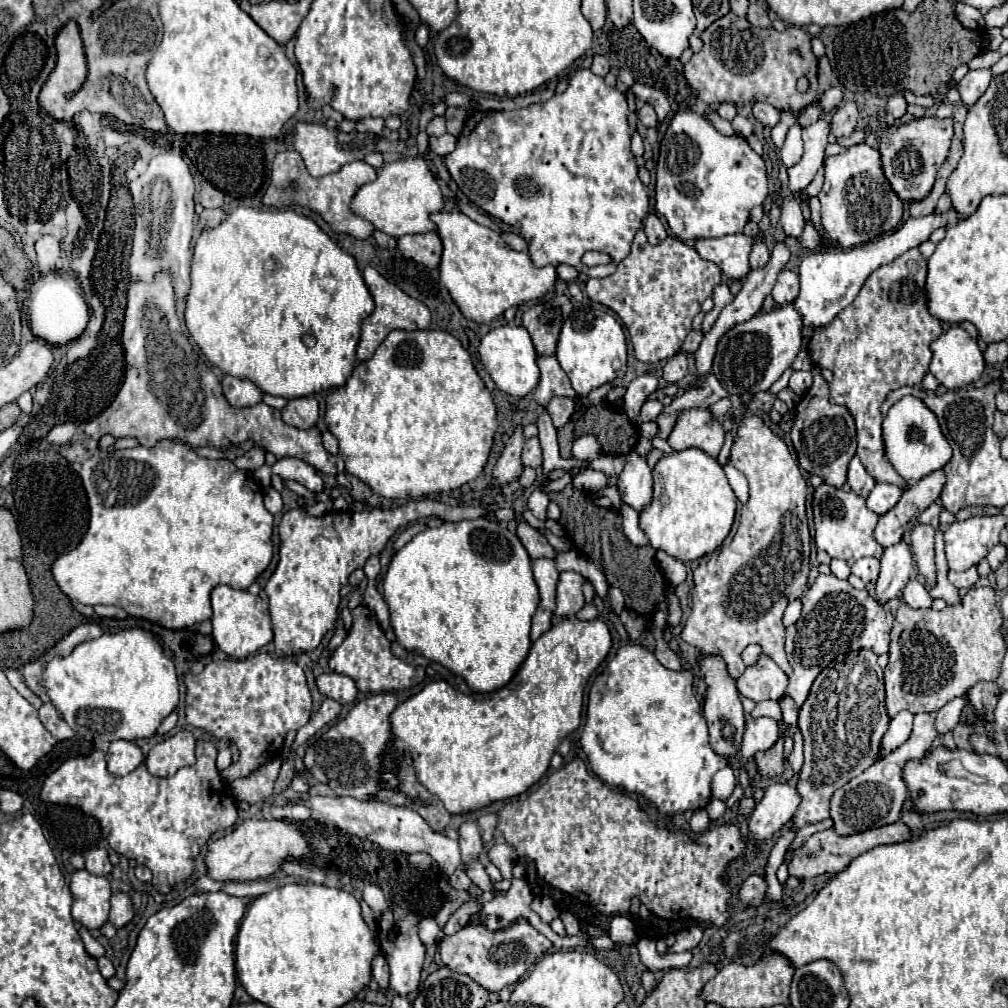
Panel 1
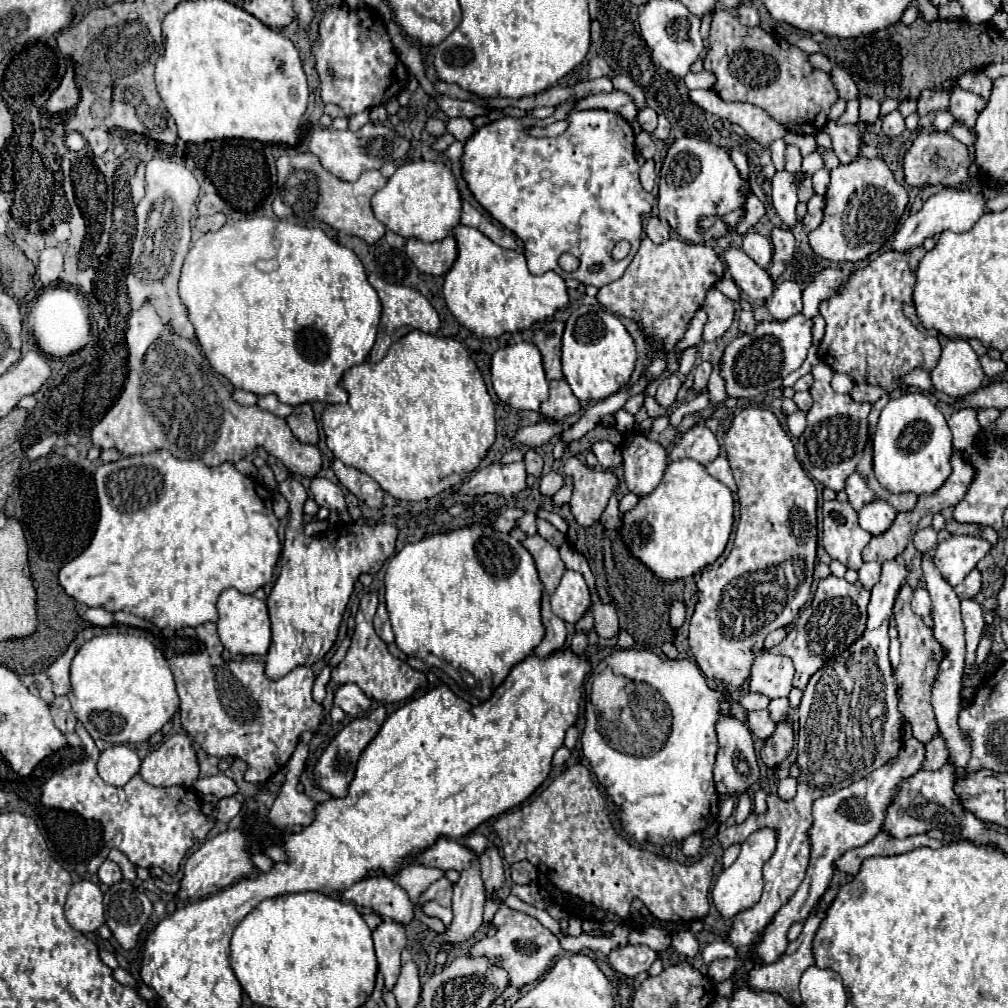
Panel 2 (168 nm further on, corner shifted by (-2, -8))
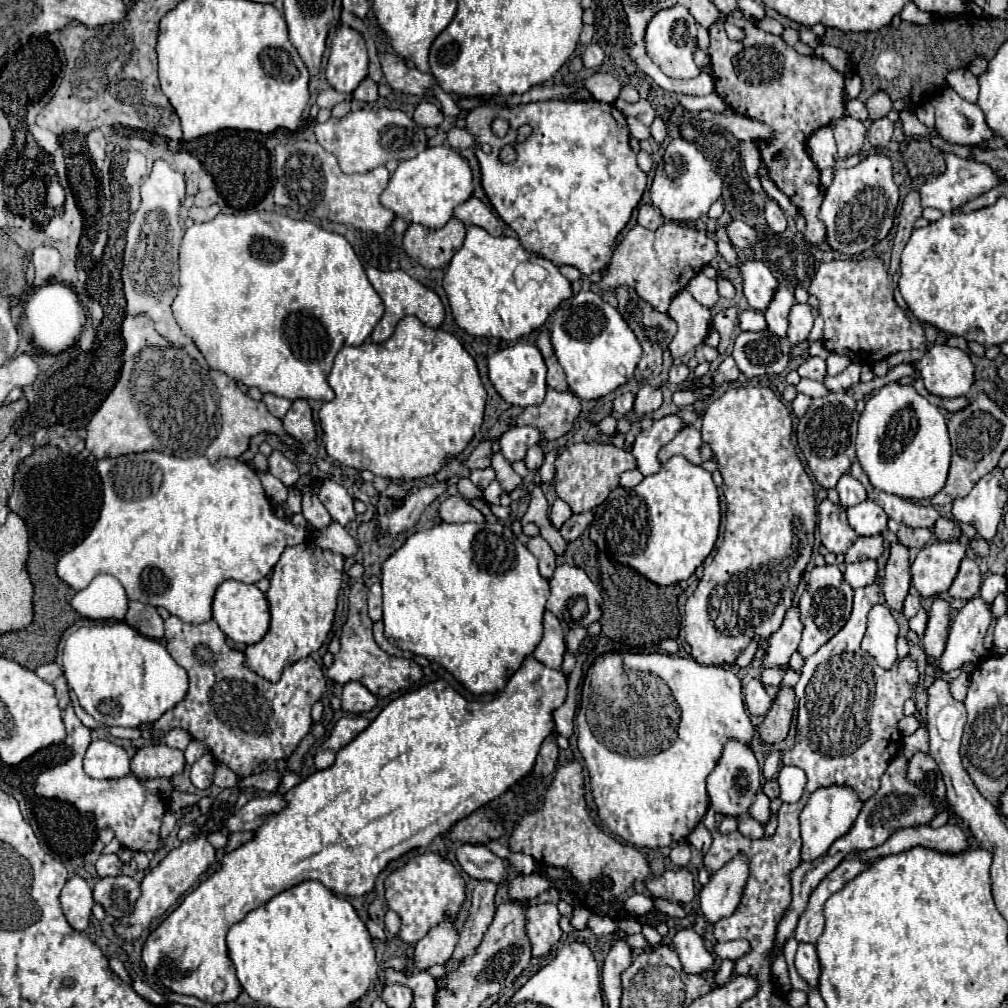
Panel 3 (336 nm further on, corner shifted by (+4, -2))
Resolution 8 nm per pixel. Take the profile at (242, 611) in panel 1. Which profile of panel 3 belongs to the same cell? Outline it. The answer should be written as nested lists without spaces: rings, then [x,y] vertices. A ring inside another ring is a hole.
[[[232,579],[224,581],[216,589],[216,595],[214,595],[212,619],[218,623],[218,627],[224,631],[224,635],[228,639],[232,639],[234,643],[254,645],[266,635],[268,623],[270,623],[266,595],[256,585],[248,585],[248,583],[240,583],[240,581],[232,581]]]

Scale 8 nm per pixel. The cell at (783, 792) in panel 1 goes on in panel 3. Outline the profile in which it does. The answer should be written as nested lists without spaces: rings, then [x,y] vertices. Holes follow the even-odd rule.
[[[744,853],[732,857],[722,869],[710,875],[710,881],[700,891],[700,909],[710,923],[722,917],[730,917],[744,893],[750,877],[748,857]]]

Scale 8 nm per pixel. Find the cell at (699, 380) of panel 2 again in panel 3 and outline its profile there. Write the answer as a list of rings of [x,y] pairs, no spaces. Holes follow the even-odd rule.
[[[700,345],[700,347],[694,351],[694,355],[690,357],[688,367],[690,367],[690,369],[696,369],[696,365],[700,365],[700,363],[704,363],[704,361],[714,361],[714,357],[718,357],[718,351],[716,351],[716,349],[712,349],[712,347],[708,347],[708,345]]]

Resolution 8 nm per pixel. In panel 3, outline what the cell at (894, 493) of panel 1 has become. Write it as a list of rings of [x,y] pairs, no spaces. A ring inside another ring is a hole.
[[[866,499],[854,507],[848,507],[848,523],[858,535],[880,535],[886,529],[888,515],[880,505]]]

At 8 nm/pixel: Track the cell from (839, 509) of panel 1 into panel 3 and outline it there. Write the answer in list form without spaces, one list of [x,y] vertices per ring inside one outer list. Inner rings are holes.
[[[824,499],[818,505],[818,531],[822,545],[834,555],[846,553],[858,539],[858,533],[848,525],[846,509],[830,499]]]

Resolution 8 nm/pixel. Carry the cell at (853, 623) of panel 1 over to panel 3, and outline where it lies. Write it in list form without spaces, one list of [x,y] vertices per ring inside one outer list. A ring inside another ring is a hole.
[[[824,565],[814,567],[806,585],[806,591],[800,597],[798,609],[800,609],[800,621],[804,625],[802,629],[802,641],[798,647],[798,653],[806,659],[812,653],[816,653],[824,643],[828,643],[848,621],[852,613],[852,595],[854,589],[844,581],[842,571],[836,565]]]

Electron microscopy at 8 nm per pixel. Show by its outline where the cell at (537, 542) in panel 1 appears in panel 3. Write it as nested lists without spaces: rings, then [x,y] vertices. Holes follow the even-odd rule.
[[[538,535],[538,537],[530,537],[530,541],[526,543],[528,551],[538,559],[540,565],[540,575],[550,579],[554,569],[556,569],[556,555],[552,551],[552,547]]]

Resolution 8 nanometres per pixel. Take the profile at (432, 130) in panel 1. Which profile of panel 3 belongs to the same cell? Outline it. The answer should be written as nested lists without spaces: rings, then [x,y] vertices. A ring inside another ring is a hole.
[[[422,101],[414,111],[414,121],[422,127],[438,127],[444,121],[444,113],[432,101]]]

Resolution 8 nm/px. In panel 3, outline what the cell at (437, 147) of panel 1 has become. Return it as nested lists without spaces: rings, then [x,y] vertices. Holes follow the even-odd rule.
[[[450,129],[450,133],[448,133],[448,145],[452,147],[452,149],[466,149],[466,147],[472,147],[474,145],[474,139],[472,139],[472,135],[468,135],[468,131],[466,129]]]

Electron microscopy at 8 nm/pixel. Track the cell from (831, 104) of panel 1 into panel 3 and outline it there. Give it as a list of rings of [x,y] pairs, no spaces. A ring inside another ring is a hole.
[[[858,99],[846,102],[846,115],[862,122],[868,119],[868,110],[865,103]]]

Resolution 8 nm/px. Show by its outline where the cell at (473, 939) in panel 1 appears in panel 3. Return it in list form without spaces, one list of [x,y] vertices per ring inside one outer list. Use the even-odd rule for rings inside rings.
[[[544,903],[526,909],[526,933],[532,947],[532,957],[544,957],[558,943],[562,931],[558,927],[560,913],[556,905]]]

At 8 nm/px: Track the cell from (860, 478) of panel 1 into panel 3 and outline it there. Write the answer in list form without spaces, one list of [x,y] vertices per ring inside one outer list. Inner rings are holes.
[[[844,473],[836,485],[836,491],[840,495],[840,505],[846,509],[846,507],[852,507],[852,505],[858,505],[866,499],[866,489],[862,487],[862,483],[852,477],[850,473]]]

